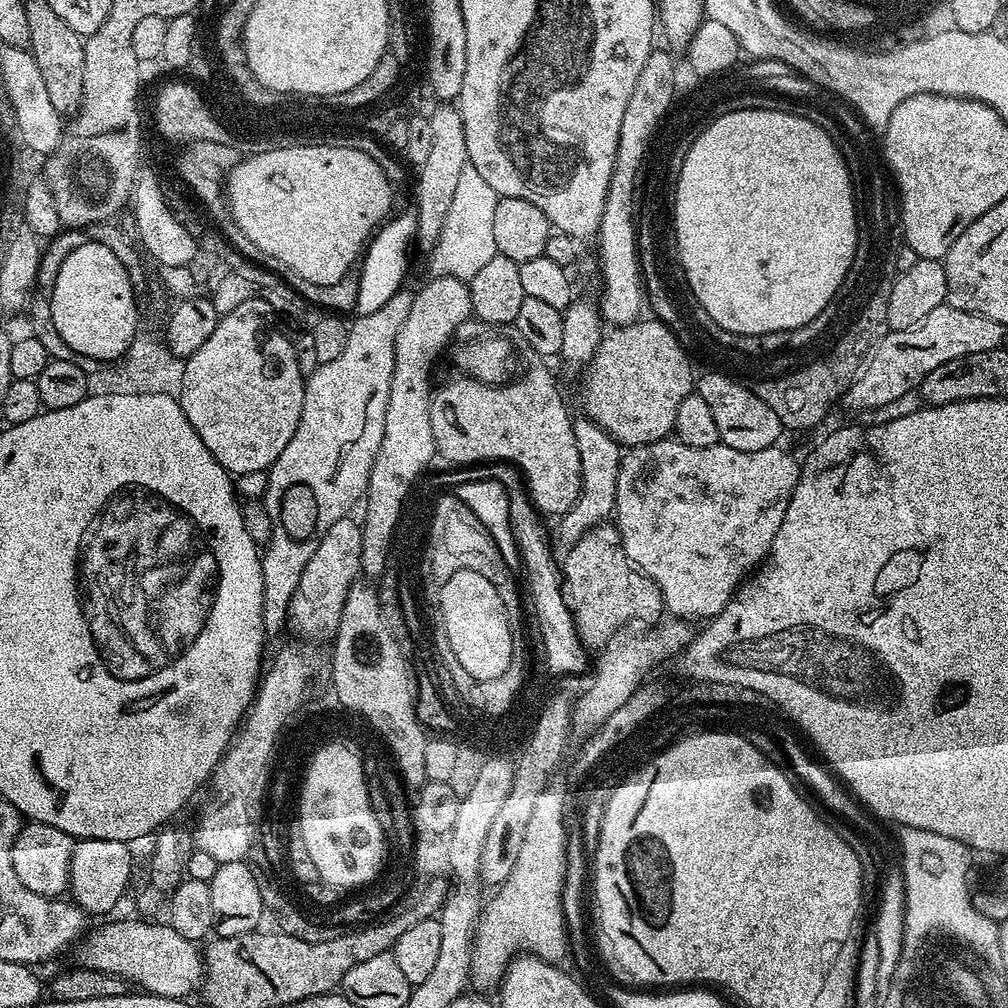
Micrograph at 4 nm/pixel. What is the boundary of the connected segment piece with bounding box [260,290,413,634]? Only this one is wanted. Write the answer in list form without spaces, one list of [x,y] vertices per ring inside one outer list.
[[[401,290],[374,313],[357,315],[356,321],[348,324],[348,337],[342,354],[338,354],[338,358],[330,358],[330,362],[320,363],[312,375],[305,379],[302,418],[298,418],[298,430],[294,430],[294,438],[286,442],[286,450],[278,454],[268,469],[268,485],[262,497],[272,523],[272,536],[260,557],[265,633],[285,631],[290,598],[306,562],[310,562],[314,550],[318,550],[318,542],[326,530],[330,530],[334,522],[345,519],[351,513],[348,511],[356,503],[359,505],[368,491],[370,470],[374,466],[378,446],[382,446],[382,434],[386,426],[386,402],[390,398],[390,378],[394,374],[394,342],[398,338],[398,330],[402,330],[402,322],[406,322],[412,298],[411,291]]]

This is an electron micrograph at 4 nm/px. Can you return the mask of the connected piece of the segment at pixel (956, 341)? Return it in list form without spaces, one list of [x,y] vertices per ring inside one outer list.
[[[945,302],[938,306],[938,310],[930,310],[922,322],[914,322],[914,326],[906,330],[888,331],[869,366],[844,393],[842,404],[861,414],[886,406],[886,402],[901,394],[917,391],[926,374],[930,374],[930,370],[938,370],[942,362],[954,362],[954,358],[962,358],[966,354],[982,354],[982,350],[1001,347],[1005,343],[1004,332],[1005,325],[994,322],[994,318],[958,310]]]

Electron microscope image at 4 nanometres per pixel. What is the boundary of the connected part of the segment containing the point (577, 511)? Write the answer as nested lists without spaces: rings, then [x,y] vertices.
[[[577,415],[572,421],[572,429],[574,430],[574,442],[578,442],[580,493],[574,502],[574,506],[570,506],[570,510],[566,510],[558,520],[560,540],[564,543],[564,546],[570,546],[574,542],[578,542],[578,538],[582,538],[582,534],[586,534],[586,530],[590,530],[596,524],[605,523],[615,513],[616,495],[618,494],[618,470],[622,459],[621,445],[617,444],[614,438],[610,438],[610,434],[606,434],[606,430],[602,430],[602,426],[598,426],[587,416]]]

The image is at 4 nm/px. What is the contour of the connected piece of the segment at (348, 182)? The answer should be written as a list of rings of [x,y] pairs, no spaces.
[[[319,148],[268,152],[268,155],[248,160],[248,164],[237,161],[226,172],[232,224],[246,238],[258,241],[259,248],[268,248],[268,252],[274,254],[272,260],[285,264],[289,273],[301,275],[318,286],[338,283],[357,263],[370,237],[394,208],[392,194],[384,188],[386,176],[380,176],[380,172],[376,172],[377,162],[372,164],[374,160],[360,156],[361,152],[348,152],[348,148]]]

